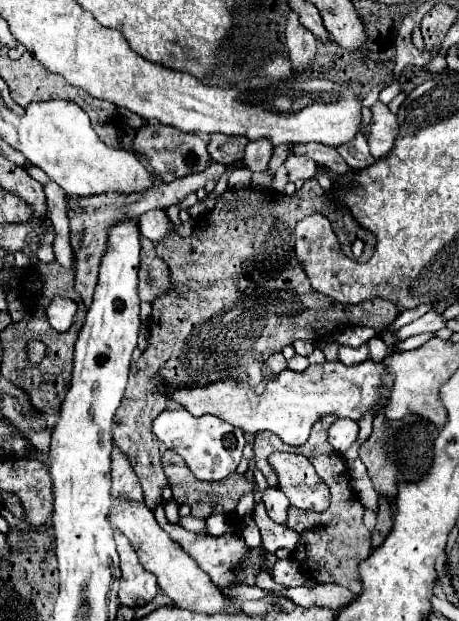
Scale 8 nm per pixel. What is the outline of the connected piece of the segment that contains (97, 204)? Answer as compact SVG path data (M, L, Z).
M211 163L201 173L193 173L189 177L181 177L181 179L175 179L171 183L157 183L151 191L143 191L143 193L93 195L93 197L71 197L71 195L67 195L65 201L67 201L67 215L69 215L69 243L71 243L73 259L75 259L75 291L81 297L81 301L89 307L91 297L93 297L93 289L97 285L97 267L99 267L101 255L107 247L107 231L113 227L113 223L121 215L139 217L141 213L155 209L155 207L161 207L161 209L171 207L171 205L183 201L189 193L195 193L201 187L205 187L205 183L209 179L219 179L225 171L227 171L225 165Z

